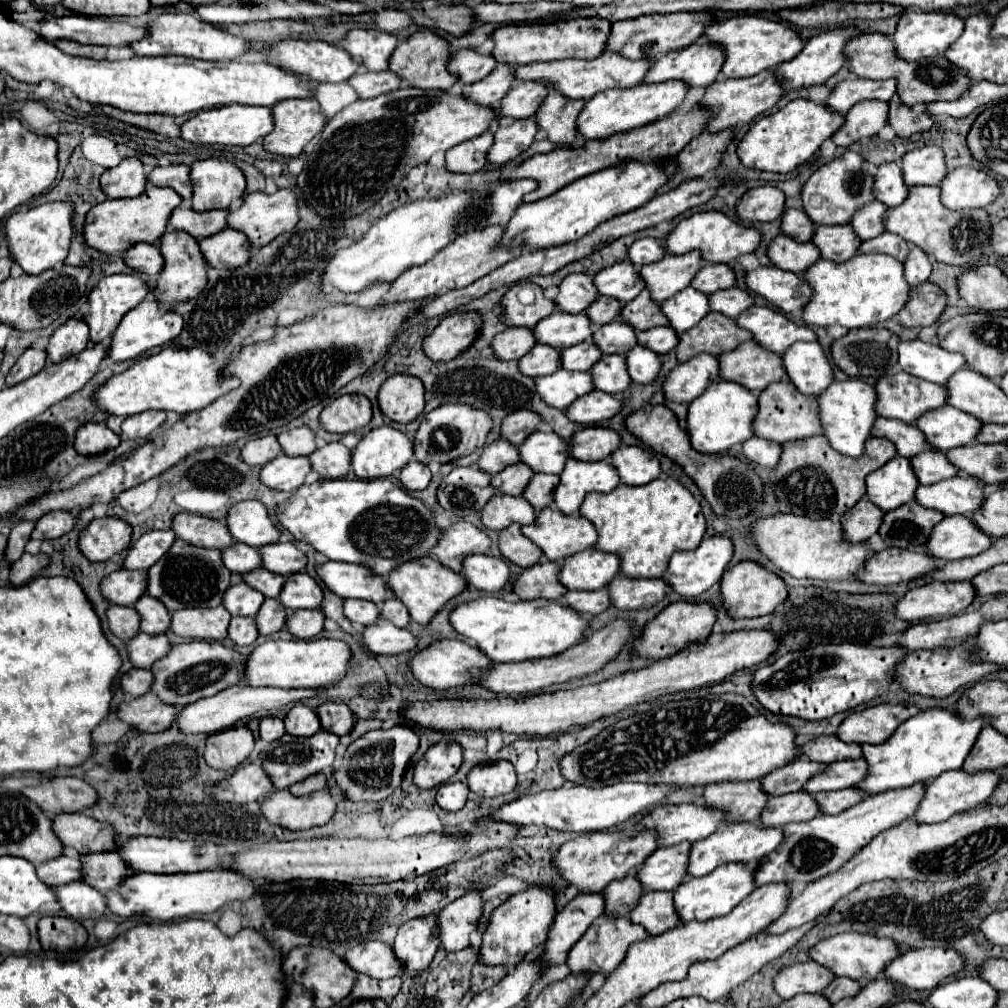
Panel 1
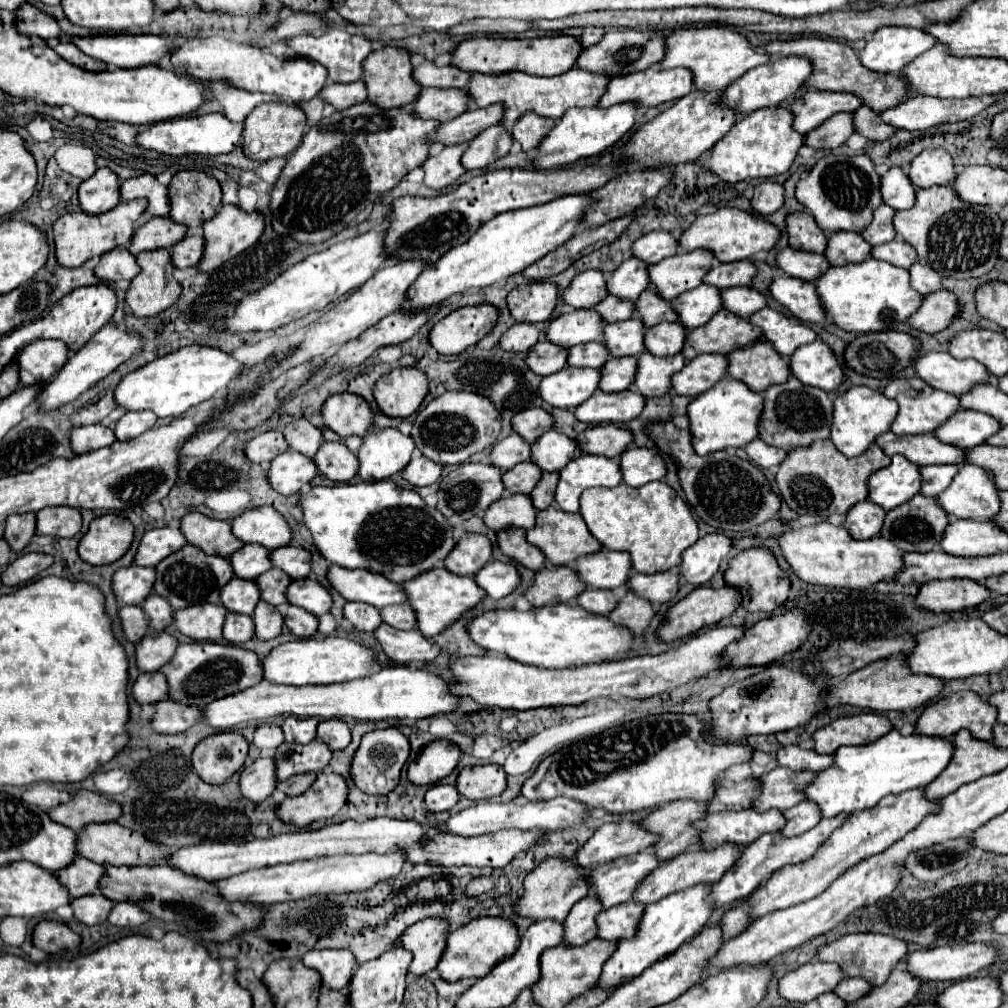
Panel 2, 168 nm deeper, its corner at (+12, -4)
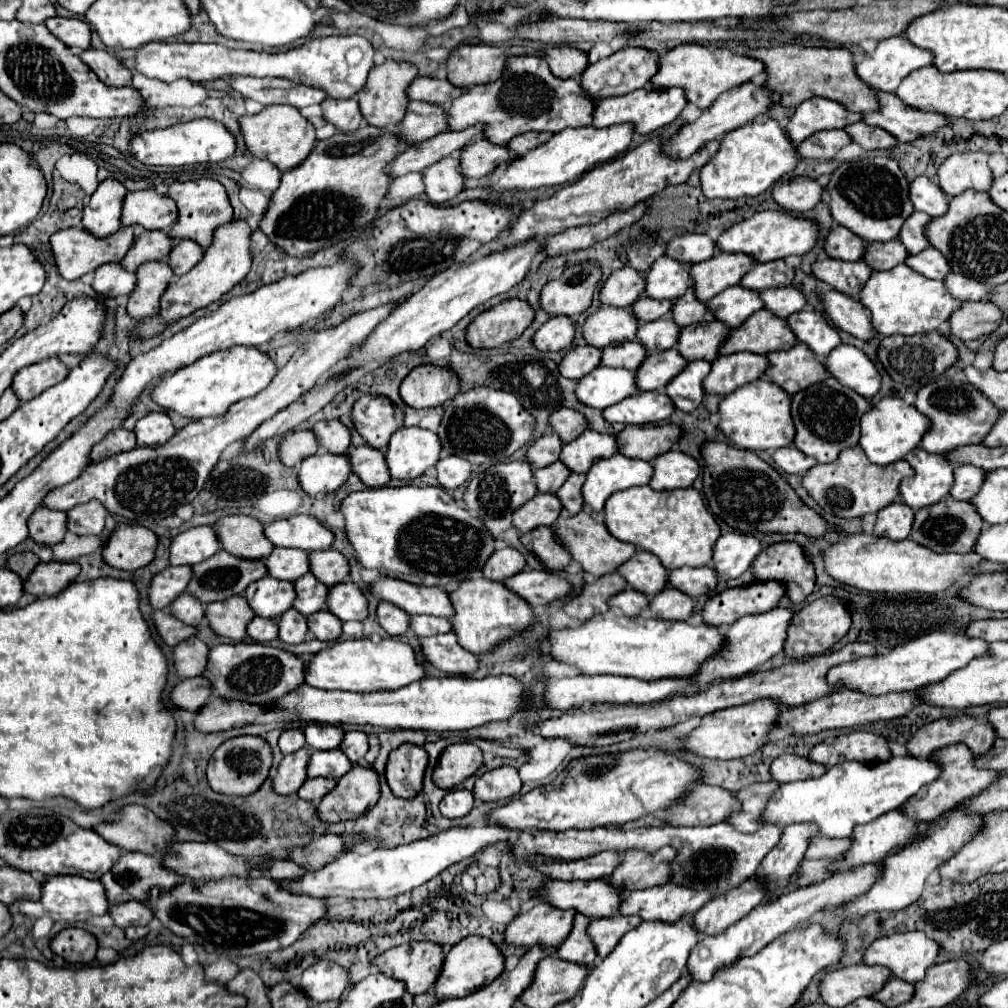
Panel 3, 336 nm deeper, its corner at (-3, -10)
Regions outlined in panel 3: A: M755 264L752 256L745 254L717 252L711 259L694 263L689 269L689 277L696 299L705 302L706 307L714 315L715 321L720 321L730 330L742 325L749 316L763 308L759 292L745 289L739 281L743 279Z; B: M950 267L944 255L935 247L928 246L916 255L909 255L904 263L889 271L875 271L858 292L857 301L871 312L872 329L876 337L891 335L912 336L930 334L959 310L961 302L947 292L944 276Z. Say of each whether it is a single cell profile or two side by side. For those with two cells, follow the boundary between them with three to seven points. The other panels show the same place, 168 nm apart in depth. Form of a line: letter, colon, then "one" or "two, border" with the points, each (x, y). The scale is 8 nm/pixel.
A: two, border (738, 284), (724, 288), (705, 302)
B: two, border (904, 263), (929, 278), (942, 280)

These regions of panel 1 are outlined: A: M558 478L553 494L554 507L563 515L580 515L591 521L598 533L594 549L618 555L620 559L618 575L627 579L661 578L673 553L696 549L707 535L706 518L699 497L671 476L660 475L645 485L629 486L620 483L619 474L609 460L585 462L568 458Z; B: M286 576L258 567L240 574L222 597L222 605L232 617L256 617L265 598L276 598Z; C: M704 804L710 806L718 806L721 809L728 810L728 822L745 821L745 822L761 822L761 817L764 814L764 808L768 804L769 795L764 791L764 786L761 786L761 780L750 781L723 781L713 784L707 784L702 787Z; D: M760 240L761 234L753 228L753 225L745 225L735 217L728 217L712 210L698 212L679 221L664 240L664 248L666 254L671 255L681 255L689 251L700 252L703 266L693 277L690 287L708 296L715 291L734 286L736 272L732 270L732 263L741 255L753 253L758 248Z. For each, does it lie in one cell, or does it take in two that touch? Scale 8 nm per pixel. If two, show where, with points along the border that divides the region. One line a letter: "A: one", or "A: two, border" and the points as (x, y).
A: two, border (620, 484), (617, 484), (608, 492), (590, 492), (582, 500), (577, 511), (578, 514)
B: two, border (238, 580), (255, 588), (265, 597)
C: one
D: two, border (703, 264), (715, 262), (728, 263), (730, 265)

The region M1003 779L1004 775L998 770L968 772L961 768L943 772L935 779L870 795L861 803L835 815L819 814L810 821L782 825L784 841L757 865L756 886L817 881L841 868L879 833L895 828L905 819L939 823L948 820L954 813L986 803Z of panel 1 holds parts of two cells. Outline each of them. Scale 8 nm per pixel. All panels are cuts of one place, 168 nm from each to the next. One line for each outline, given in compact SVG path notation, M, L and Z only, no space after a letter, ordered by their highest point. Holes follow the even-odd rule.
M961 768L943 772L941 776L927 781L925 796L919 803L914 819L919 823L939 823L948 820L954 813L978 807L993 796L1003 779L1004 775L998 770L968 772Z
M927 781L870 795L861 803L836 813L819 814L810 821L782 825L784 841L757 865L756 886L767 884L809 883L837 871L879 833L914 818L925 796Z

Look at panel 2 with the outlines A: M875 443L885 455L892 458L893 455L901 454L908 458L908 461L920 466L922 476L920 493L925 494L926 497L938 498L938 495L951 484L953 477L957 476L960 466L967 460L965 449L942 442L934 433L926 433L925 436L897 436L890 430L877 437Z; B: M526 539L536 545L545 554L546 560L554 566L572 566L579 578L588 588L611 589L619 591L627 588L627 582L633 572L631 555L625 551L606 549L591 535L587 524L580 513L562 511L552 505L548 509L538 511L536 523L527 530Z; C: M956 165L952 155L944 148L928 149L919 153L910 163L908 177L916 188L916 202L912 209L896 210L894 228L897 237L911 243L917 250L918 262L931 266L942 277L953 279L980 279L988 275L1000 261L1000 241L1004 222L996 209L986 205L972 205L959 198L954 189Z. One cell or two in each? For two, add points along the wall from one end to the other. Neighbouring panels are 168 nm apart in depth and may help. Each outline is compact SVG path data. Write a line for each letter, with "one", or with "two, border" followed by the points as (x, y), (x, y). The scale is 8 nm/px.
A: two, border (920, 466), (940, 463), (956, 463), (959, 466)
B: two, border (602, 547), (594, 553), (580, 556), (575, 561), (573, 567)
C: two, border (953, 186), (934, 185), (921, 187), (916, 190)

